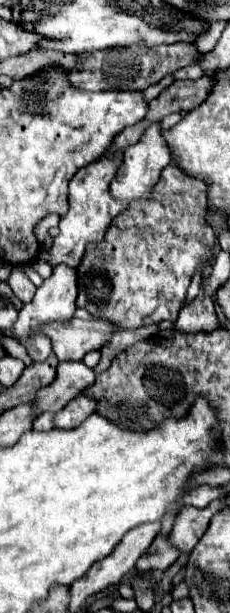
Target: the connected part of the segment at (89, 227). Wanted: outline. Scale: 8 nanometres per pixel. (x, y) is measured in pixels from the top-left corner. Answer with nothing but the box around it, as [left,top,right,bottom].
[47,156,127,268]

